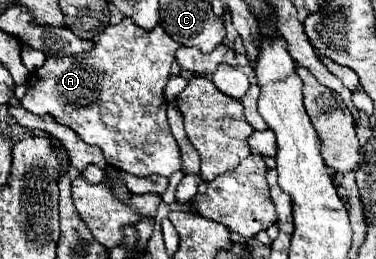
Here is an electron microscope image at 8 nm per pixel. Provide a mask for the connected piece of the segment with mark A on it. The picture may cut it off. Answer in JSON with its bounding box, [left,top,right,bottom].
[20,17,182,177]

